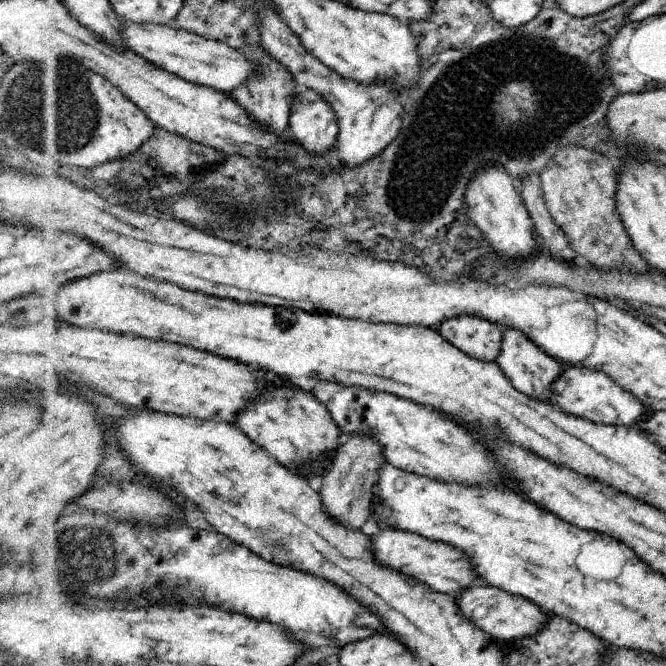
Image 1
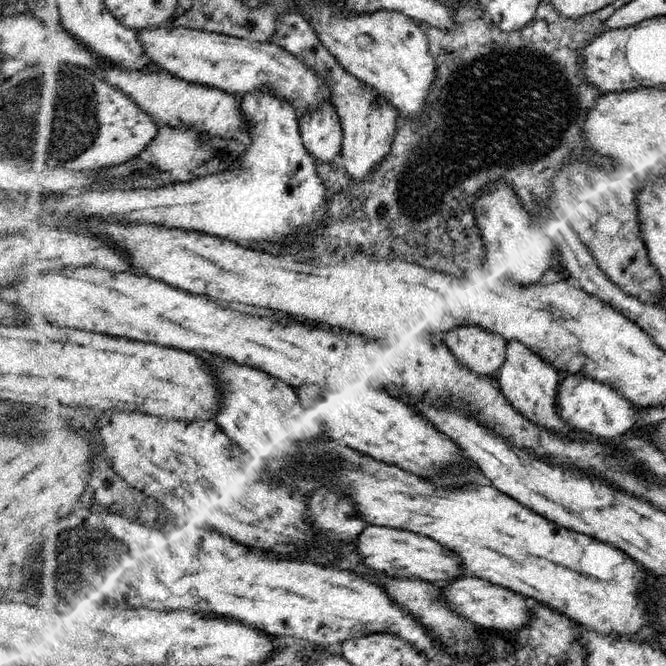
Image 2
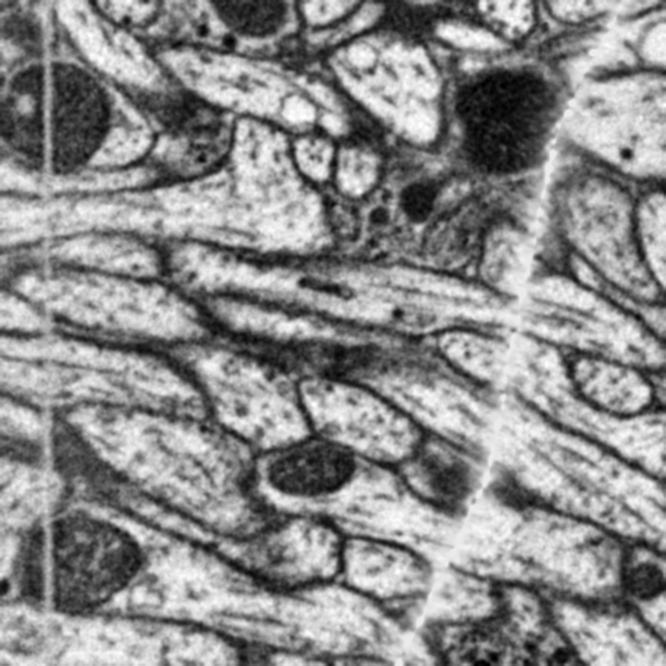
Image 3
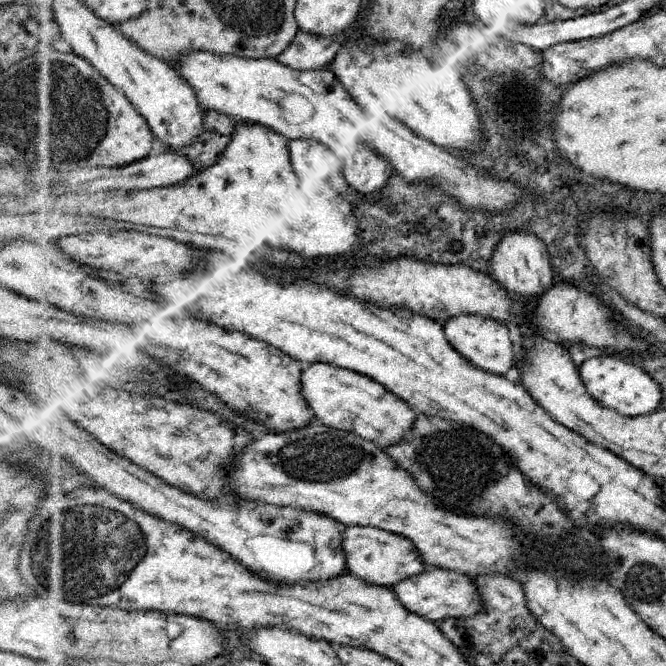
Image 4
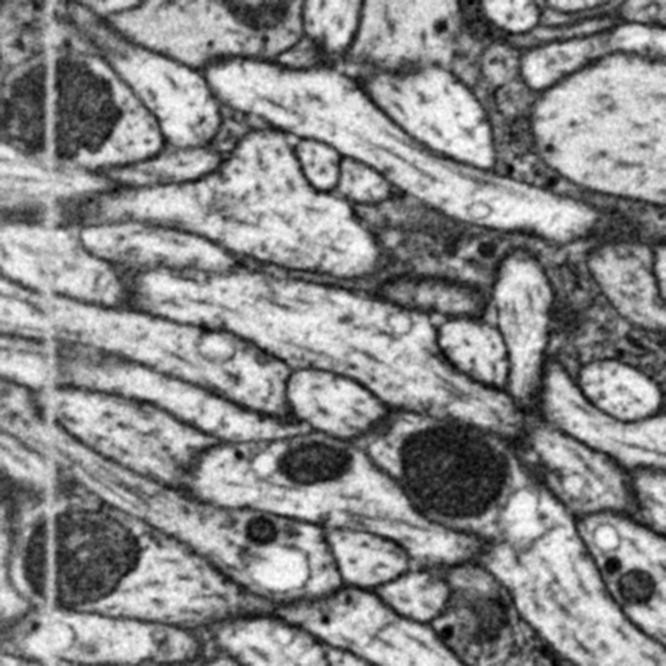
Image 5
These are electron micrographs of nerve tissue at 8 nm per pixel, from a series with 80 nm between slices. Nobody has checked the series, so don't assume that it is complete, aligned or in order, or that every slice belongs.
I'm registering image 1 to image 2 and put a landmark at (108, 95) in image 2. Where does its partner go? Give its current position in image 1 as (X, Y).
(108, 87)

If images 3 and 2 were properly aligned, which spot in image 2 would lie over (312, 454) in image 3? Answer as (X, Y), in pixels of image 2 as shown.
(312, 447)

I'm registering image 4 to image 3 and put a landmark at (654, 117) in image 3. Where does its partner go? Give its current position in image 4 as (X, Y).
(658, 119)

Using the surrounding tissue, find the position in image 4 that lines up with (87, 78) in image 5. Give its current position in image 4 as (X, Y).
(81, 83)

